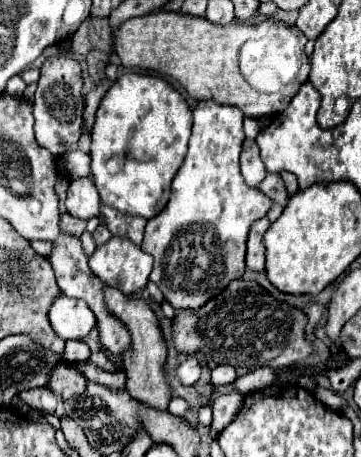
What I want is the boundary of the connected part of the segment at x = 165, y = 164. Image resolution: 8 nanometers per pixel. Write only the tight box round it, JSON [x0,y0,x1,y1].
[92,73,192,217]

